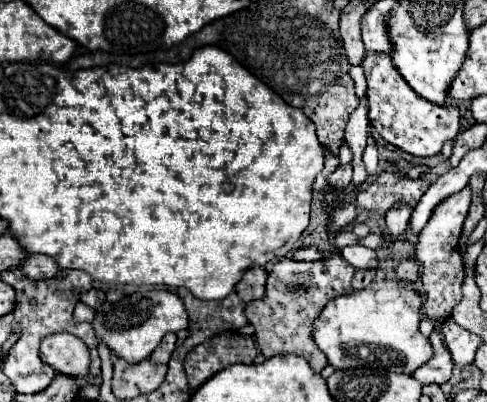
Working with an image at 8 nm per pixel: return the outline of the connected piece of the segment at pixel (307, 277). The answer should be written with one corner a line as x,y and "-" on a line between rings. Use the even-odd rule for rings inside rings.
340,254
318,262
296,262
288,258
276,262
268,274
264,298
248,302
244,310
248,322
254,326
254,338
264,358
272,358
276,354
296,354
308,360
312,370
320,374
328,366
328,360
312,340
312,322
332,298
354,292
352,276
354,268

